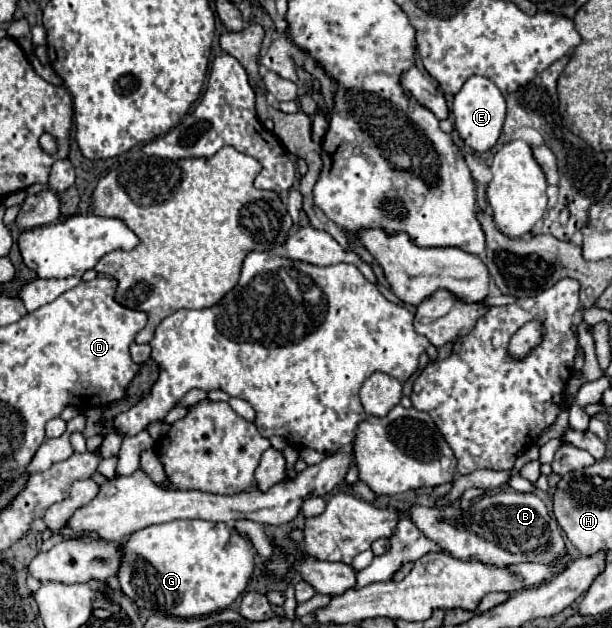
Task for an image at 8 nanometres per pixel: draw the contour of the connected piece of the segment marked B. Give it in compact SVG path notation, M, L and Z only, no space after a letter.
M500 492L484 496L480 502L472 504L468 512L458 506L412 506L408 512L410 520L424 532L424 536L456 560L476 560L490 564L492 568L510 568L510 564L522 562L552 564L558 556L566 556L568 552L562 528L554 516L550 516L546 504L532 492Z

